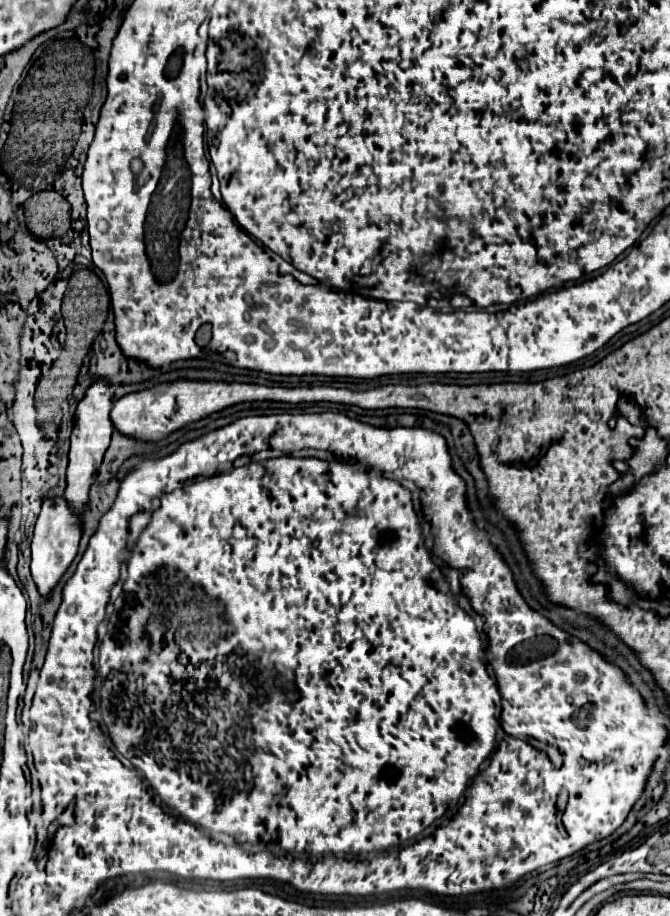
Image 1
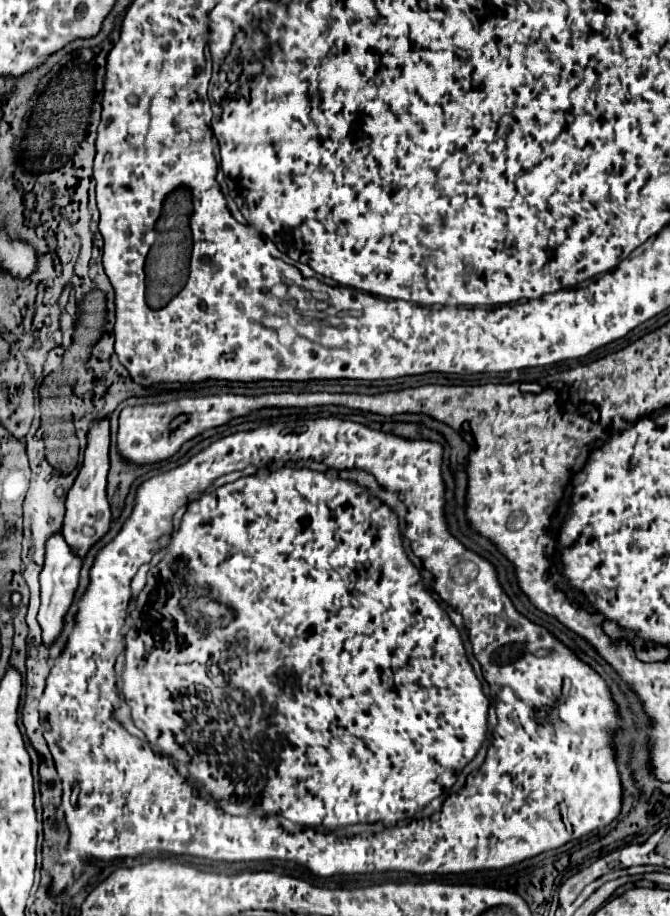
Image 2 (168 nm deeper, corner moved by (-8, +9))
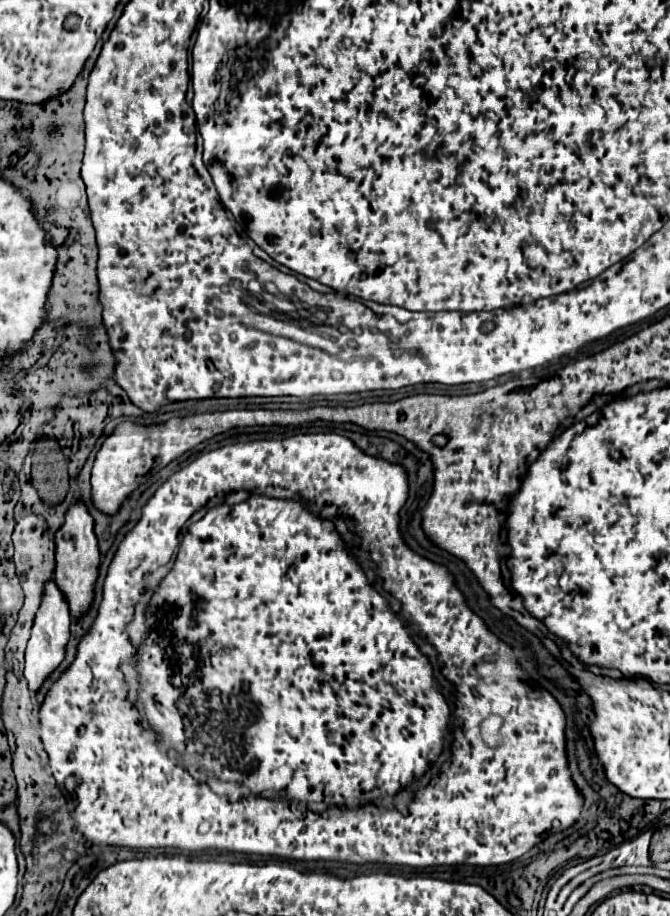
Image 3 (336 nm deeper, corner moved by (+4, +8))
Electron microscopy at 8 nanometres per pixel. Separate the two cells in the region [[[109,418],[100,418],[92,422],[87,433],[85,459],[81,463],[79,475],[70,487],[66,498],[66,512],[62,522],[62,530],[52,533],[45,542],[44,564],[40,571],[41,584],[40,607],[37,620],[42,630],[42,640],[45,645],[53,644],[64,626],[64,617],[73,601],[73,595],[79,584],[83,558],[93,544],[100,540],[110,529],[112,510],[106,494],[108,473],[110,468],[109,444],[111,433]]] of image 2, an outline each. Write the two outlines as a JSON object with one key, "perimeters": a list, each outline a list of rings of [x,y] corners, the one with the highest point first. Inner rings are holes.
{"perimeters":[[[[100,418],[92,422],[87,433],[87,447],[85,459],[81,463],[79,475],[70,487],[66,498],[66,512],[62,522],[64,540],[73,549],[74,553],[84,558],[93,544],[100,540],[110,529],[112,523],[112,510],[106,494],[108,473],[110,468],[109,444],[111,433],[109,418]]],[[[62,530],[52,533],[52,536],[45,542],[44,564],[40,571],[39,583],[41,584],[40,607],[37,620],[42,630],[42,640],[45,645],[53,644],[60,635],[64,626],[64,617],[73,601],[73,595],[79,584],[81,566],[83,558],[73,552],[64,540]]]]}

